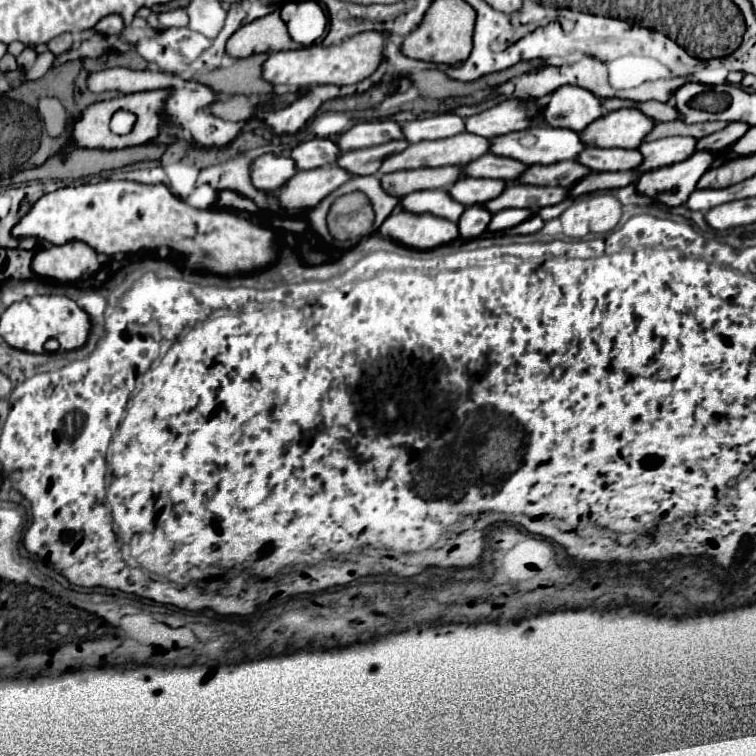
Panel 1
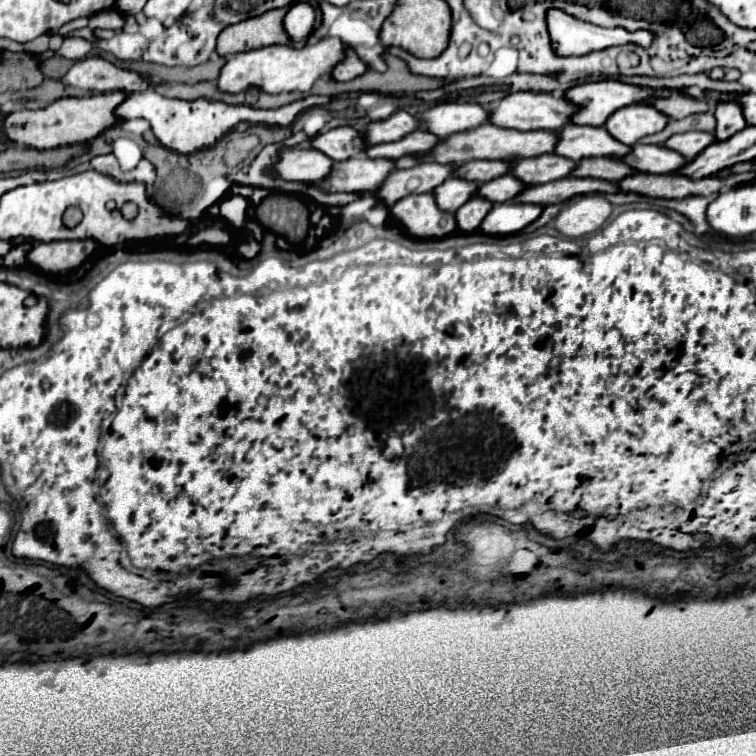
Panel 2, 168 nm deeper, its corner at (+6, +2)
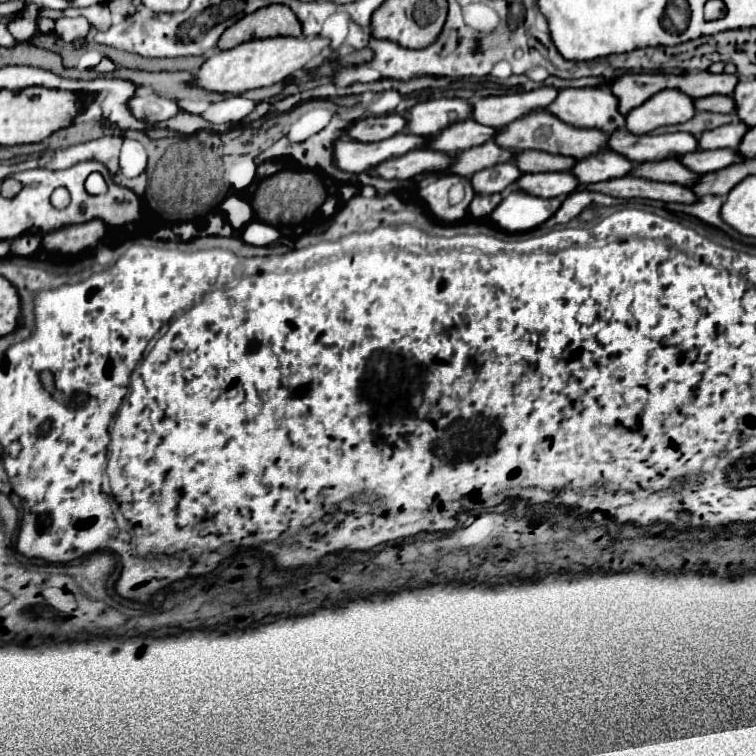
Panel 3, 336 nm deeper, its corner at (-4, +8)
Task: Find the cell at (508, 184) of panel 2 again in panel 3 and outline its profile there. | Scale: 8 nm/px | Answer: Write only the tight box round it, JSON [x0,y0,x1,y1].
[515,172,575,198]

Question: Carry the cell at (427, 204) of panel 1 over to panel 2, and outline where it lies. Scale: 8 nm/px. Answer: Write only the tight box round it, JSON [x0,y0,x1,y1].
[433,178,479,212]

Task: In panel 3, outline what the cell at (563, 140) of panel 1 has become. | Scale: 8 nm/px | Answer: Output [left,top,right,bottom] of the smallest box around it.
[607,128,699,162]

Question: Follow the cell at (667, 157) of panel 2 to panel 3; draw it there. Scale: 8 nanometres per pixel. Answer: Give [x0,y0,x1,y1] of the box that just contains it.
[677,150,741,174]

